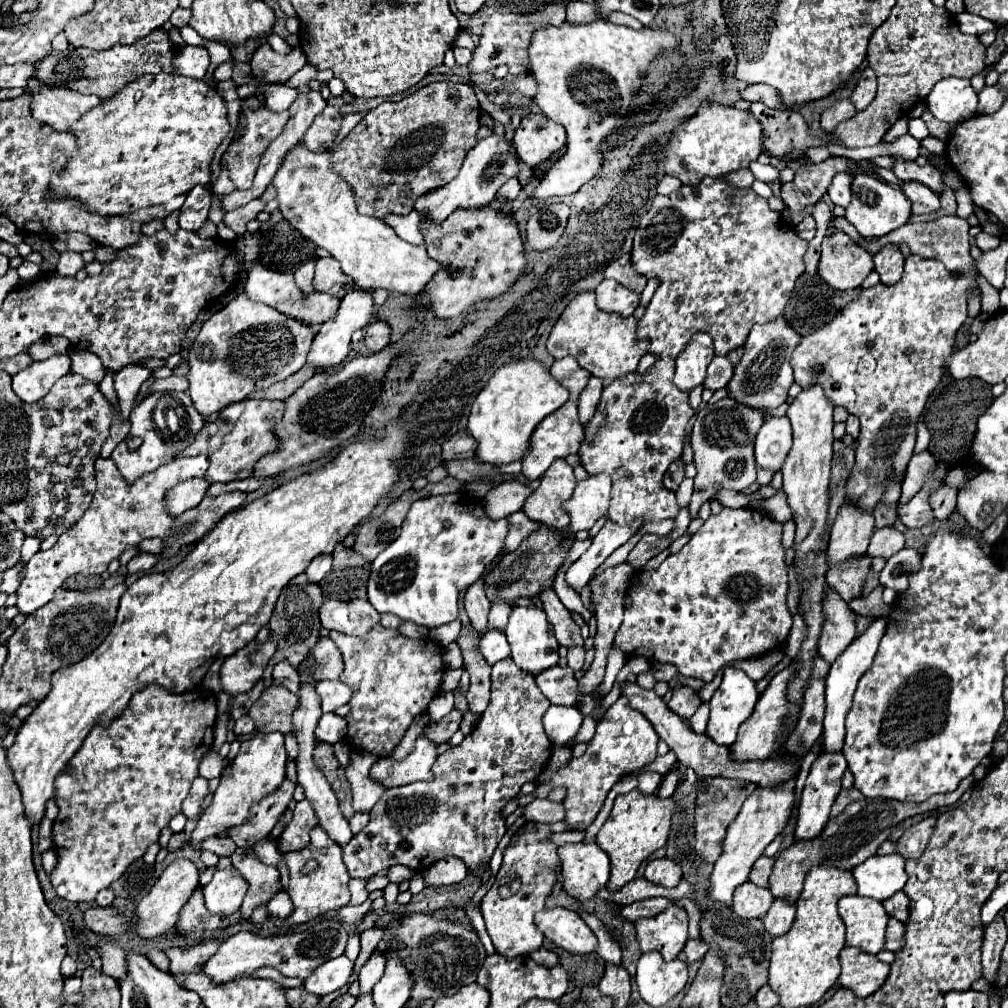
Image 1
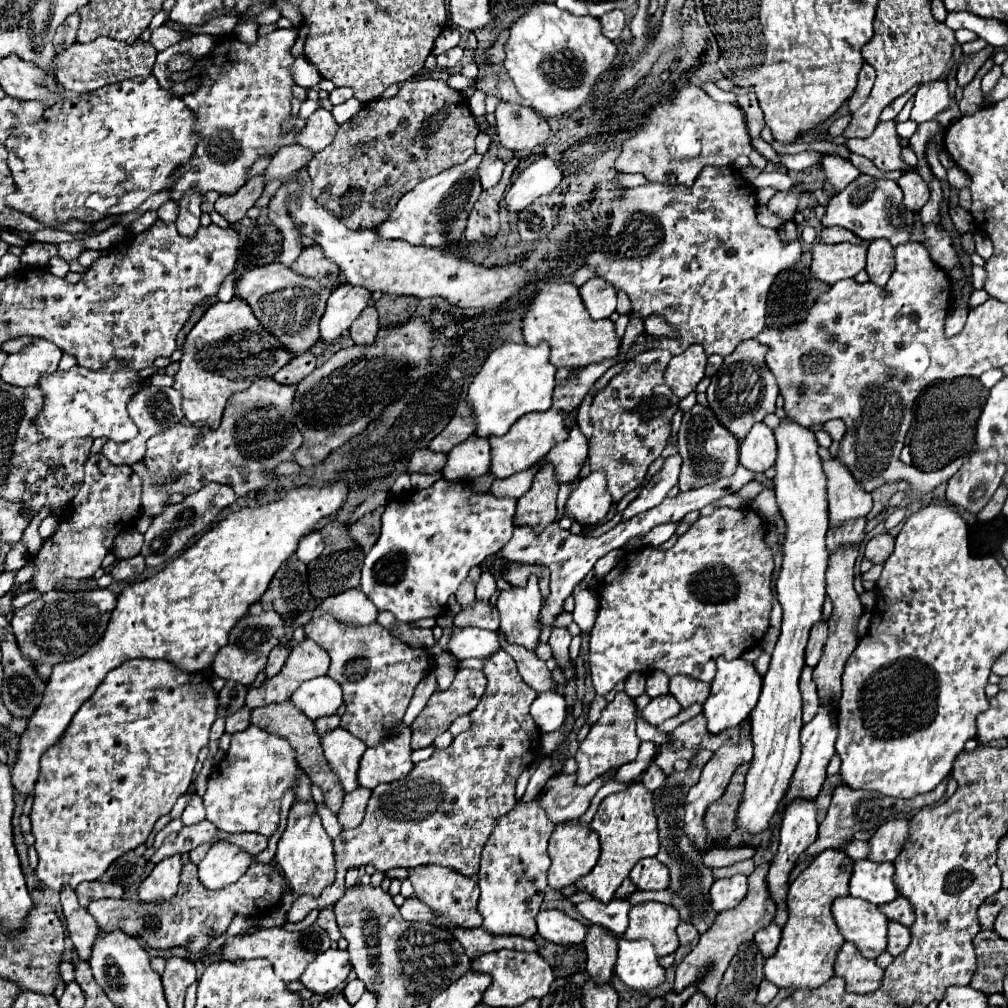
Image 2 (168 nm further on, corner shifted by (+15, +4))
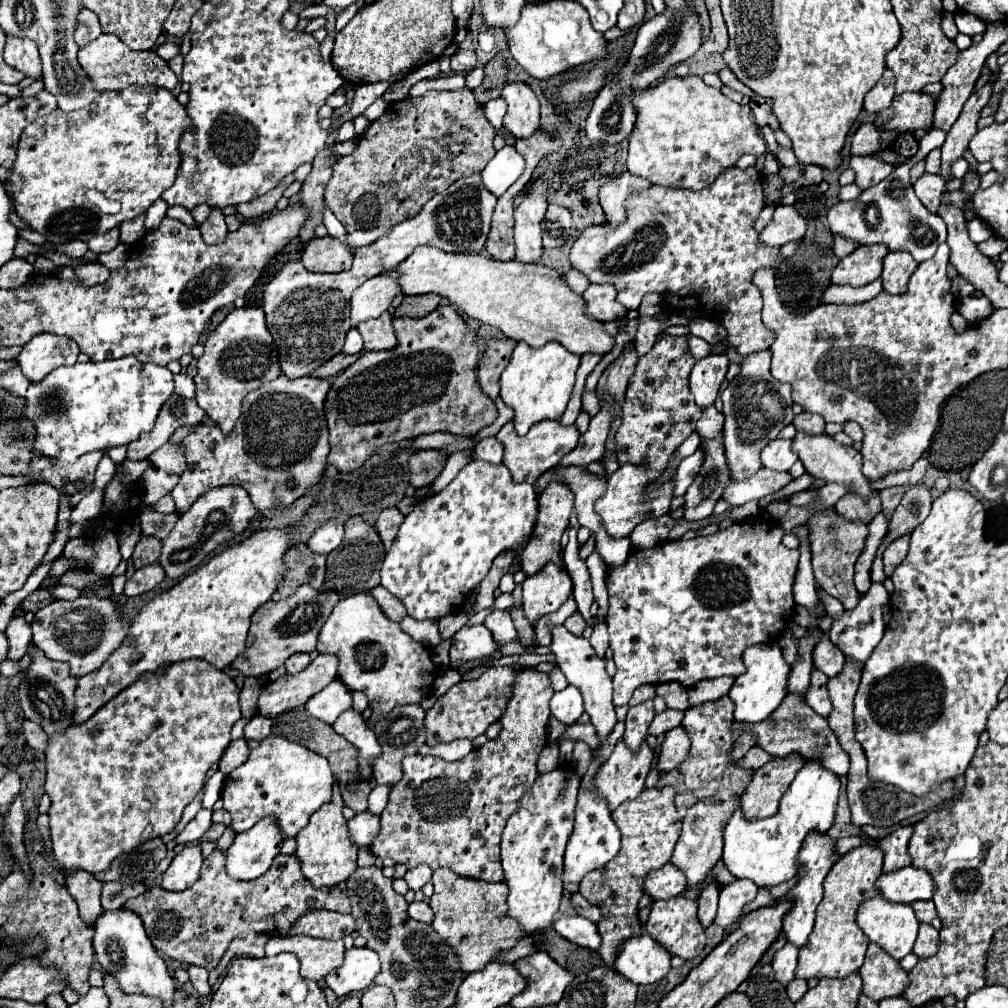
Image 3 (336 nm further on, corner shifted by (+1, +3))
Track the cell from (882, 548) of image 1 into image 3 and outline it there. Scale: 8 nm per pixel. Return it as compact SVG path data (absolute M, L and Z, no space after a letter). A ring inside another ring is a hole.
M902 535L902 537L894 539L894 541L886 547L882 561L884 561L884 571L886 571L888 577L892 575L892 571L896 569L896 565L900 565L900 563L904 561L904 557L906 557L906 553L908 553L908 541L910 541L910 535Z

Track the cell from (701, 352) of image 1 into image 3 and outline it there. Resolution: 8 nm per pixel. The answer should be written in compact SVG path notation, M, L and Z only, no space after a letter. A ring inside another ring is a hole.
M708 355L700 361L696 361L696 365L692 367L692 373L690 373L690 391L696 399L696 403L700 405L700 409L714 403L726 371L728 371L726 355Z

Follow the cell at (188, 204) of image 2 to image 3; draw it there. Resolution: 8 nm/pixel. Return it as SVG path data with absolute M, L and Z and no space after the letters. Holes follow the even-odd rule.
M212 207L210 217L208 217L202 225L198 225L198 229L200 229L200 233L202 233L204 243L208 243L208 245L222 243L222 241L226 239L226 235L228 235L228 229L226 229L226 223L224 223L224 213L222 213L222 209Z

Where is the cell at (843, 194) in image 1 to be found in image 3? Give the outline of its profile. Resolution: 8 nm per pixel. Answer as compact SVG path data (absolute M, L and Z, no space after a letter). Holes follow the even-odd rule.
M852 155L850 157L850 167L854 169L856 173L856 185L860 189L868 189L872 185L876 185L878 181L882 181L884 177L888 177L894 169L894 165L888 165L880 159L874 159L874 157L858 157L858 155Z

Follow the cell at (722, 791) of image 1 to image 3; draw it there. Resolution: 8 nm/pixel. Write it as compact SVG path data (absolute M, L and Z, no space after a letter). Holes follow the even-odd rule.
M794 753L786 757L772 757L764 767L756 769L750 785L742 795L742 815L748 821L772 817L778 811L782 795L802 767L802 761L804 759Z

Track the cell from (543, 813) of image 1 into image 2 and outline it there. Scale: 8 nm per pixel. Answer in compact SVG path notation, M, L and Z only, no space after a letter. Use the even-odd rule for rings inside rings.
M560 772L546 782L546 788L542 790L538 802L548 812L554 824L560 824L564 820L576 820L588 810L594 794L608 780L614 780L614 776L616 772L606 772L604 776L598 776L596 780L592 780L592 784L586 784L584 788L580 788L576 784L576 774Z

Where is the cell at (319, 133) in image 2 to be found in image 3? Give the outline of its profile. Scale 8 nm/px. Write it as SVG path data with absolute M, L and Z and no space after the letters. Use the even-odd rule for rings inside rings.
M346 121L346 123L342 123L340 127L338 127L338 131L336 131L336 141L350 141L350 139L354 139L356 137L356 133L354 133L354 125L352 125L352 121Z

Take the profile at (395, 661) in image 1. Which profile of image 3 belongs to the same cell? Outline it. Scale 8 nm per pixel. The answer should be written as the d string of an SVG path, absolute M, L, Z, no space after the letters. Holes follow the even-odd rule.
M368 593L344 597L334 607L318 635L318 653L334 653L340 661L338 677L350 691L366 693L372 715L368 727L384 719L398 705L418 705L432 689L436 665L430 651L406 635L398 623L390 621Z

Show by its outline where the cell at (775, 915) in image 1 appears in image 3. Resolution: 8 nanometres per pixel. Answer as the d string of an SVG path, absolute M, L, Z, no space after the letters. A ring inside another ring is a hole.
M786 943L782 949L776 951L776 955L772 959L772 969L780 983L786 985L788 981L794 979L796 961L798 961L798 947L794 947L792 943Z

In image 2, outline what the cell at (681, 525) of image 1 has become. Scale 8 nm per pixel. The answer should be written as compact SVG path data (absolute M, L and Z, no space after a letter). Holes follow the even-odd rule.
M674 522L654 526L654 528L644 536L644 544L646 544L646 546L660 546L660 544L664 544L664 542L676 532L676 526L678 526L678 524L674 524Z

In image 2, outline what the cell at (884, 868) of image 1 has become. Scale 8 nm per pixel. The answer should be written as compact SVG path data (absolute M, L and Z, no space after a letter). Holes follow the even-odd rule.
M858 860L850 880L850 894L868 900L876 906L896 900L900 896L894 884L894 864L876 864L872 860Z

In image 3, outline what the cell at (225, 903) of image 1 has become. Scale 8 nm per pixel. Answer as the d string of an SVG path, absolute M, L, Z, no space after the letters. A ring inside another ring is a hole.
M258 821L244 833L238 833L226 849L226 873L238 881L250 881L266 873L272 859L280 853L282 835L274 821Z

